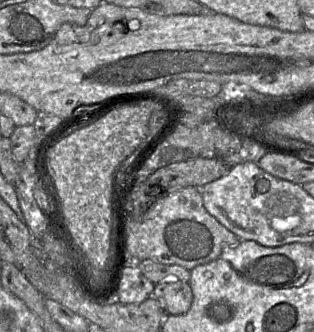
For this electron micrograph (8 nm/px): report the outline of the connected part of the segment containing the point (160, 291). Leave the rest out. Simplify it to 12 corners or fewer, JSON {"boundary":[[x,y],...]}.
{"boundary":[[179,279],[155,284],[153,296],[166,315],[184,314],[191,286]]}

